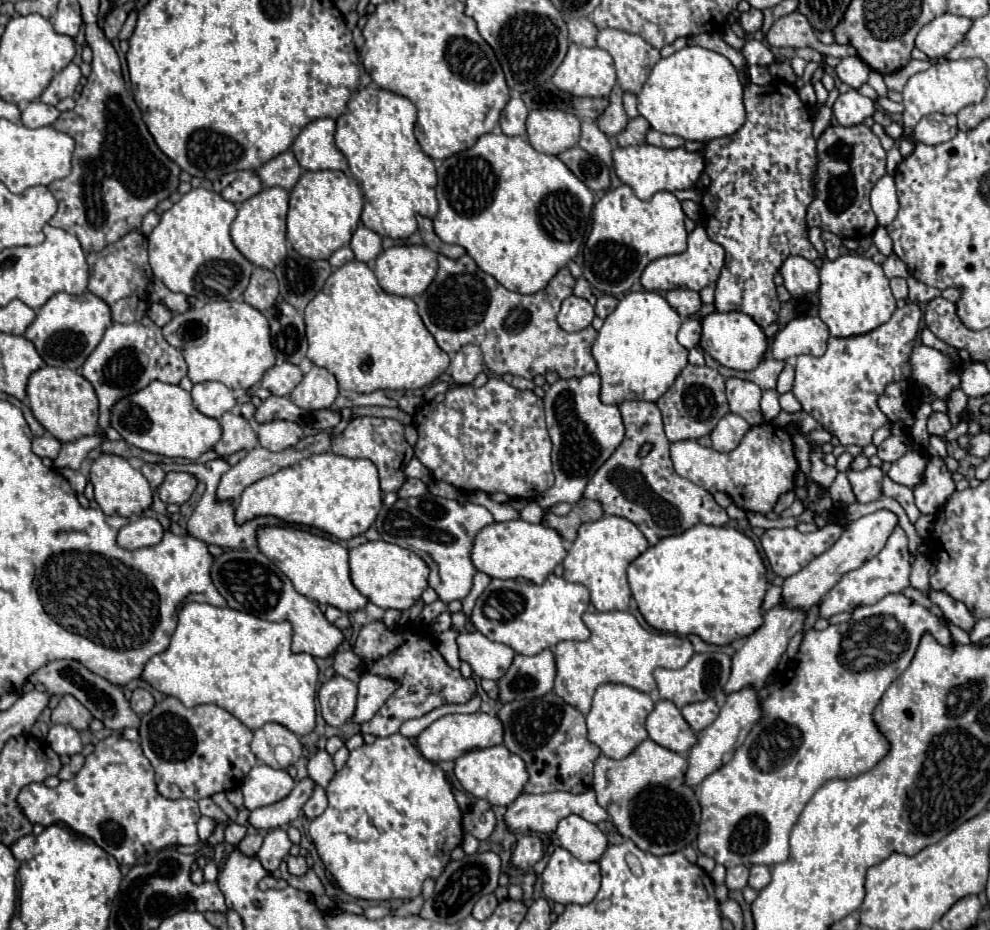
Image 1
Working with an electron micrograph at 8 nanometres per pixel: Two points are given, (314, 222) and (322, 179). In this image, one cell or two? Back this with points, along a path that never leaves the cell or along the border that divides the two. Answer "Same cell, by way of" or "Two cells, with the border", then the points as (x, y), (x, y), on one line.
Same cell, by way of (316, 223)

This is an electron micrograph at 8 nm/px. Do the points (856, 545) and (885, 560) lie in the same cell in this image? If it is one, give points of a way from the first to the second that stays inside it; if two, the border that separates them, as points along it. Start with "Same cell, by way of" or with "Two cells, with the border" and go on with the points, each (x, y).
Two cells, with the border (829, 593), (833, 586), (847, 572), (852, 572), (863, 566), (871, 558), (875, 558), (886, 546), (893, 530), (898, 527)

